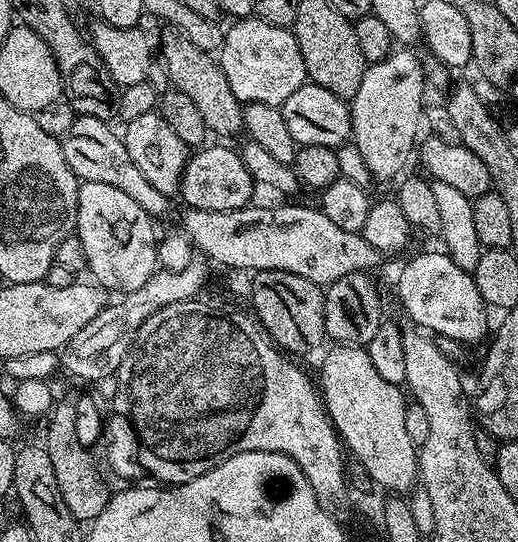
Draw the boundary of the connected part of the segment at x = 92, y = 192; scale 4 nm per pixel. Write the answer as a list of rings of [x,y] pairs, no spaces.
[[[85,182],[77,190],[77,226],[75,235],[83,246],[85,266],[98,285],[113,294],[128,294],[139,290],[158,271],[157,248],[159,236],[153,233],[154,217],[147,215],[143,208],[127,197],[122,191],[100,182]]]

